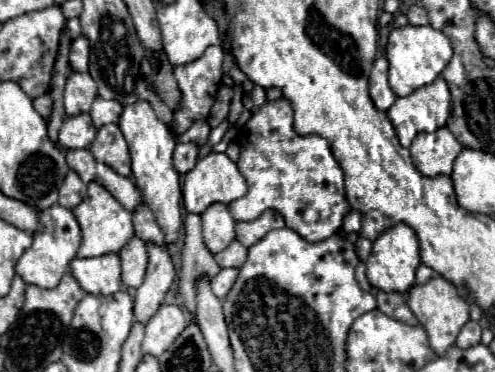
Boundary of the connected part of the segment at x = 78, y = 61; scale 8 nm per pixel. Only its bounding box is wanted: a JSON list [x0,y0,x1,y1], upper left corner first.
[70,36,88,72]

